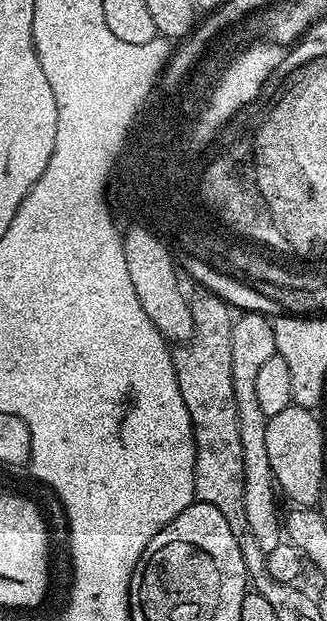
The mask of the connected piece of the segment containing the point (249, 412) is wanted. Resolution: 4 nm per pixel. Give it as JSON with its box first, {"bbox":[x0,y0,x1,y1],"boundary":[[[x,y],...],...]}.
{"bbox":[232,311,283,554],"boundary":[[[247,311],[240,314],[232,329],[232,393],[236,403],[239,439],[243,446],[244,467],[244,517],[258,550],[268,554],[283,542],[283,521],[277,511],[277,486],[268,460],[266,425],[268,416],[261,409],[255,394],[255,382],[259,368],[276,354],[272,322],[262,312]]]}

